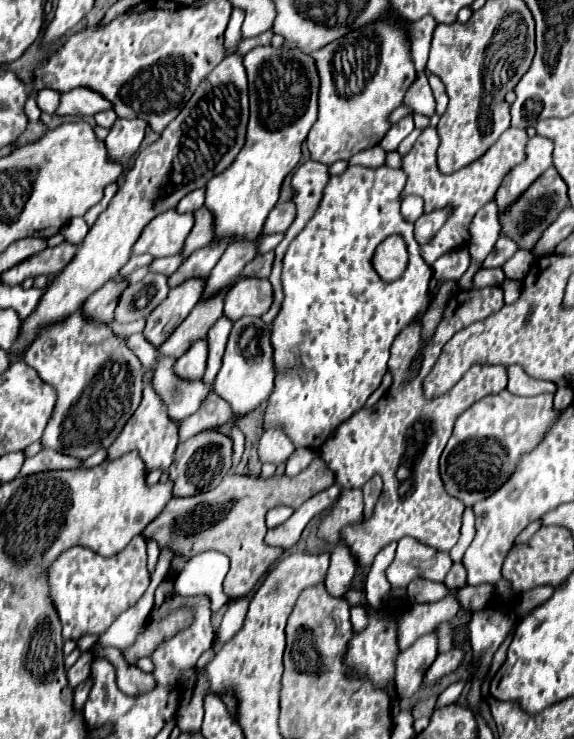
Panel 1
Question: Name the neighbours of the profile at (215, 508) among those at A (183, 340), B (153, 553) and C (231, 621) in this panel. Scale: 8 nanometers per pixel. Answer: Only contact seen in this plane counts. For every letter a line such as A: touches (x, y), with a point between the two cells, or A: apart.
A: apart
B: touches (154, 541)
C: touches (237, 597)

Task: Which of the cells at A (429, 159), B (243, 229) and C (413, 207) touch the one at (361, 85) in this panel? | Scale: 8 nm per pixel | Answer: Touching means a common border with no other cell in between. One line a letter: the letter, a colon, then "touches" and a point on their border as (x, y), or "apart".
A: apart
B: touches (318, 94)
C: apart

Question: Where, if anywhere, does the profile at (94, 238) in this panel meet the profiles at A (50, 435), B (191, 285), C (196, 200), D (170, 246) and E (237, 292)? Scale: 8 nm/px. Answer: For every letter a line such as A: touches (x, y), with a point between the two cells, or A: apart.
A: touches (50, 323)
B: apart
C: touches (188, 193)
D: touches (147, 224)
E: apart

